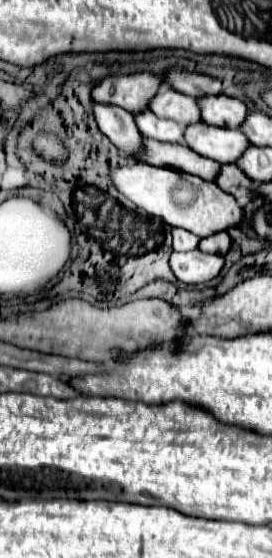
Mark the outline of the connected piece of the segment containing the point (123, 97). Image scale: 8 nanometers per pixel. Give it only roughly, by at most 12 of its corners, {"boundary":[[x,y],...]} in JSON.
{"boundary":[[149,72],[105,78],[97,104],[131,114],[149,108],[161,80]]}

